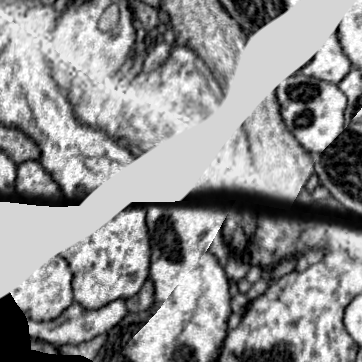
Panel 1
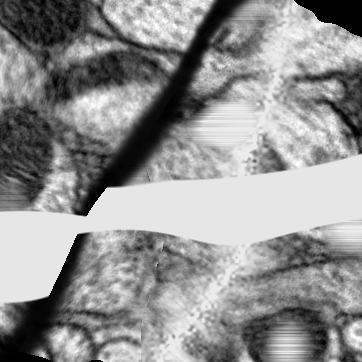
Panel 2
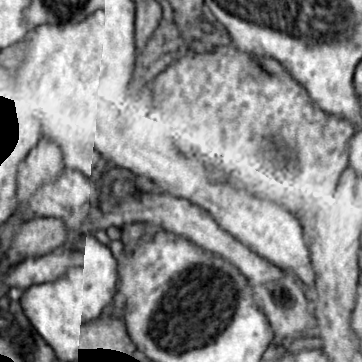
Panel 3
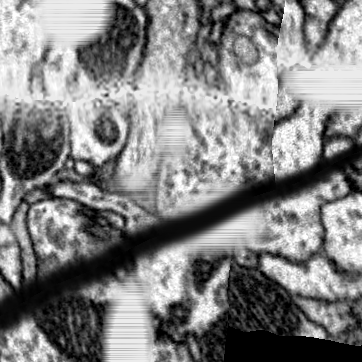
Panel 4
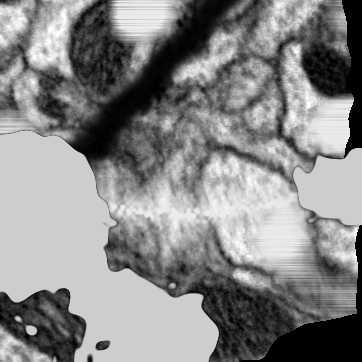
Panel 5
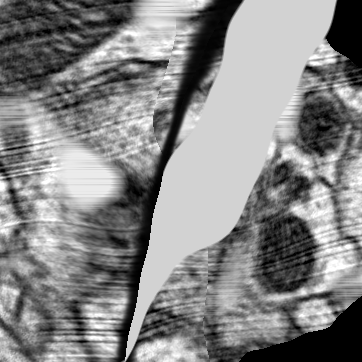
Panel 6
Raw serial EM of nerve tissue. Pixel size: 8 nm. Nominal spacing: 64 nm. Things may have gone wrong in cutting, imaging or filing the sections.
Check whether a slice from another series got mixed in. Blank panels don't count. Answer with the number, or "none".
none

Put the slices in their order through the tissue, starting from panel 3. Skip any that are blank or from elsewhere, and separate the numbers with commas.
3, 5, 6, 2, 4, 1

